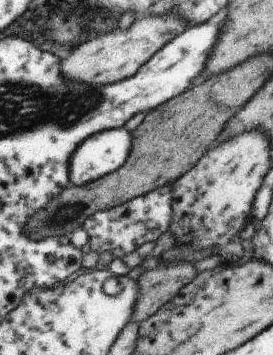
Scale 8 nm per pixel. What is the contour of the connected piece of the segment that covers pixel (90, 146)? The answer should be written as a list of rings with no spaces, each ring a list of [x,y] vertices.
[[[109,129],[89,137],[72,156],[72,186],[82,187],[121,169],[135,146],[133,131]]]

